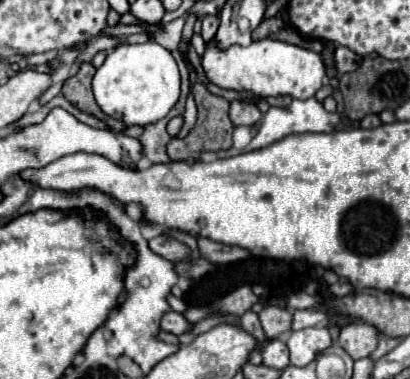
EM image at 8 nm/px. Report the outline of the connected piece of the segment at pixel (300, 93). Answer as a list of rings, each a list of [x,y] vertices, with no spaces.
[[[275,39],[253,41],[247,47],[233,45],[229,49],[221,49],[217,41],[209,41],[205,45],[205,53],[201,55],[201,67],[211,83],[223,89],[249,91],[261,97],[291,95],[295,99],[309,99],[321,89],[325,77],[325,67],[319,53]]]

